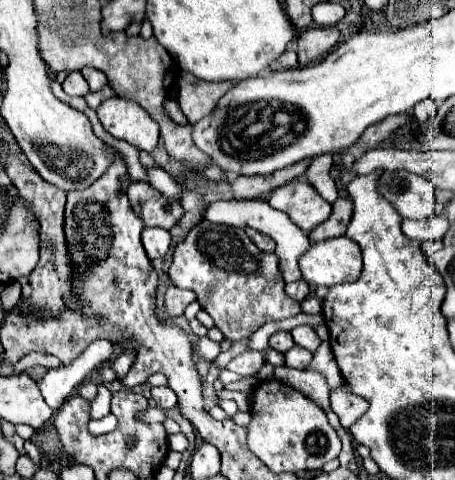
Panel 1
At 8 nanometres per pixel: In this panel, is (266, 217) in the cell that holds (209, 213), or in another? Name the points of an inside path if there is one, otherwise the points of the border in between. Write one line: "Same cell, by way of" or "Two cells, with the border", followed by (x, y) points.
Same cell, by way of (265, 213)

